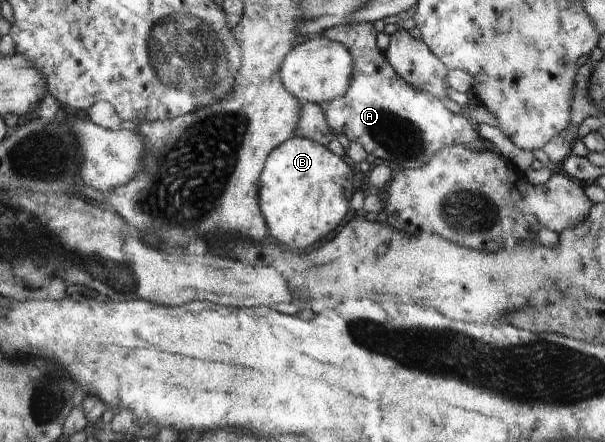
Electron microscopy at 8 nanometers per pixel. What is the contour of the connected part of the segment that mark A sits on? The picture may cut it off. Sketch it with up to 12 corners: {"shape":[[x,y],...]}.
{"shape":[[373,22],[323,36],[355,62],[328,125],[395,169],[485,148],[466,115],[408,85]]}

